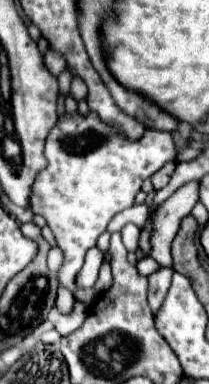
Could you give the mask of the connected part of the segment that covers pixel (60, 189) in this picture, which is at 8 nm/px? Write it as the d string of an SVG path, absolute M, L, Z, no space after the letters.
M90 112L88 116L64 114L46 138L44 154L48 168L34 182L30 210L46 218L56 246L64 252L64 262L58 270L60 286L68 288L78 302L90 306L96 302L98 292L76 286L76 274L84 264L86 252L96 246L96 238L106 230L112 216L134 204L142 182L176 158L176 144L172 134L158 130L146 130L140 140L130 142Z

